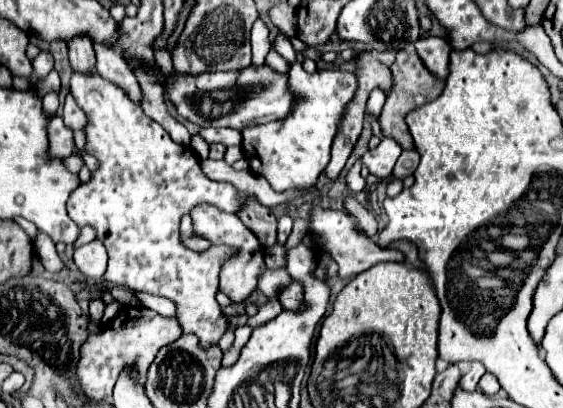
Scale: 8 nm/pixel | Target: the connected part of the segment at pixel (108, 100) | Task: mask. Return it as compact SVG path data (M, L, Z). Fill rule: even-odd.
M73 72L71 94L89 118L85 152L95 156L101 168L93 172L87 184L73 192L67 212L79 228L93 226L97 238L105 244L109 252L105 280L173 300L185 334L197 334L205 348L217 344L227 330L227 320L215 300L215 292L221 260L229 256L229 248L213 246L203 254L191 252L179 240L179 224L193 206L209 202L207 198L219 198L223 212L237 213L247 202L247 196L229 182L209 180L201 172L197 154L173 142L155 120L141 112L141 106L121 86L97 74Z

